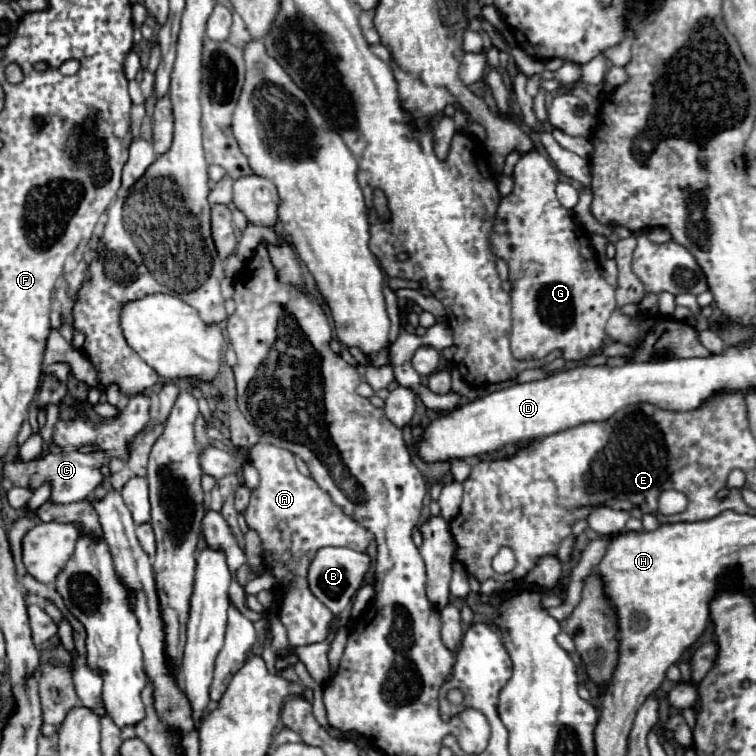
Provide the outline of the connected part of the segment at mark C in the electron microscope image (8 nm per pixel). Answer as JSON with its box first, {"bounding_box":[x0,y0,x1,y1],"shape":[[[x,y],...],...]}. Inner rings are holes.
{"bounding_box":[1,393,149,505],"shape":[[[143,393],[129,397],[127,405],[119,411],[117,417],[103,419],[101,423],[93,423],[89,419],[69,419],[69,421],[59,419],[55,425],[53,441],[49,445],[49,455],[39,455],[33,461],[21,461],[19,457],[15,457],[13,461],[3,463],[1,477],[11,479],[15,487],[25,487],[31,491],[49,483],[51,503],[67,505],[67,503],[83,501],[111,473],[109,465],[113,459],[119,459],[119,461],[127,459],[131,447],[139,439],[147,421],[149,421],[149,399]],[[83,445],[93,445],[95,451],[81,453]]]}

